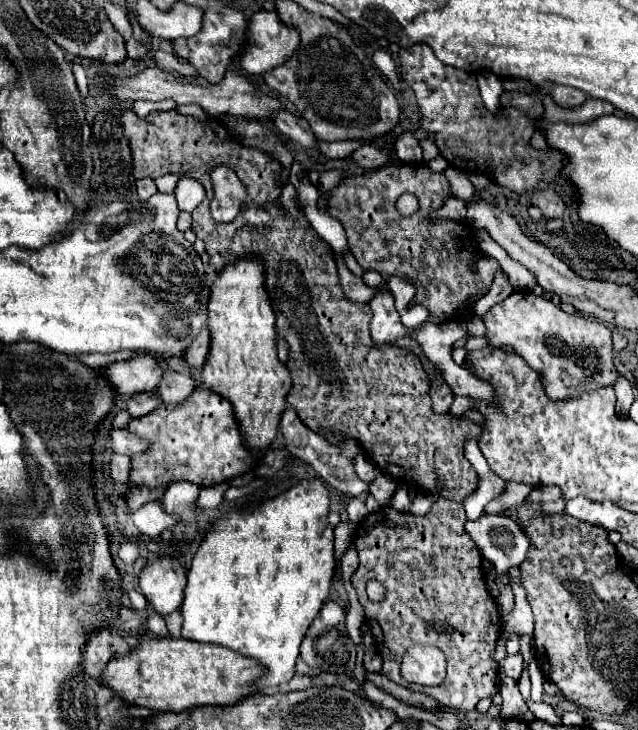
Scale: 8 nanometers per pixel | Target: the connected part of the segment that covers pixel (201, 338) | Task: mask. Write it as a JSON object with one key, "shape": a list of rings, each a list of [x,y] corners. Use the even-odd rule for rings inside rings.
{"shape":[[[203,326],[201,332],[197,334],[197,338],[193,340],[191,348],[185,350],[183,358],[187,360],[187,364],[189,364],[191,368],[201,368],[203,362],[205,362],[207,352],[209,352],[209,330],[207,330],[207,326]]]}

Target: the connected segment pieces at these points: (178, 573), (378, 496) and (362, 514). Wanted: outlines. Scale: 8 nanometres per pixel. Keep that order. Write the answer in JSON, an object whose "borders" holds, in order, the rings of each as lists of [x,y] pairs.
{"borders":[[[[159,556],[145,564],[139,576],[139,588],[147,602],[167,616],[183,602],[183,590],[187,584],[187,570],[173,556]]],[[[379,474],[375,480],[373,480],[373,484],[369,486],[369,492],[375,496],[375,500],[383,506],[383,504],[387,504],[387,500],[393,496],[393,492],[395,492],[395,488],[397,488],[397,484],[387,476],[387,474]]],[[[352,500],[346,508],[350,522],[359,525],[363,518],[365,518],[369,511],[367,510],[365,503],[360,500]]]]}

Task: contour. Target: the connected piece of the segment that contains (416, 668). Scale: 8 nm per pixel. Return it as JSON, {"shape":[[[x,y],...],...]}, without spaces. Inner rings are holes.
{"shape":[[[411,646],[407,650],[407,682],[437,686],[445,680],[445,656],[435,646]]]}

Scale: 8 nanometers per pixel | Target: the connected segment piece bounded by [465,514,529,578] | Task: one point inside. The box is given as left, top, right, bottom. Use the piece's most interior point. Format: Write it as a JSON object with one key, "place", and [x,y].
{"place":[498,537]}

